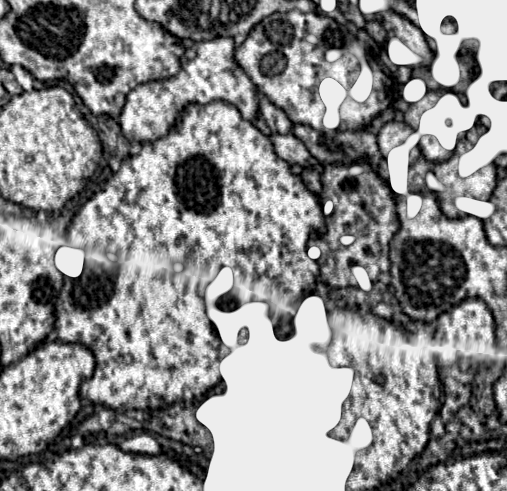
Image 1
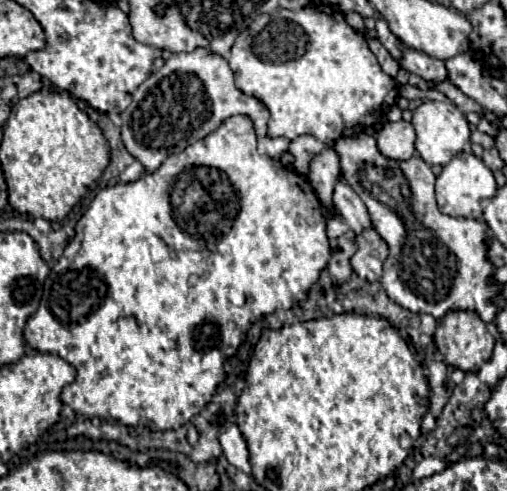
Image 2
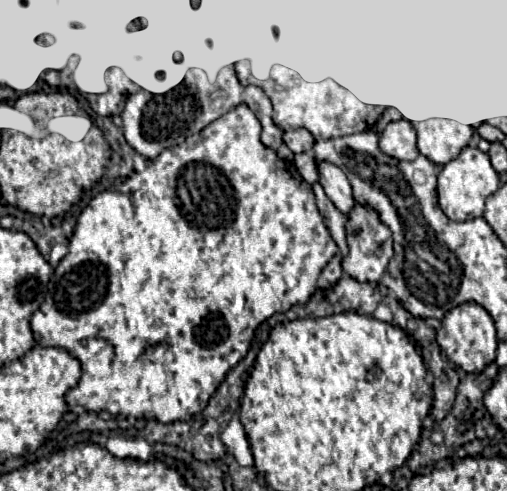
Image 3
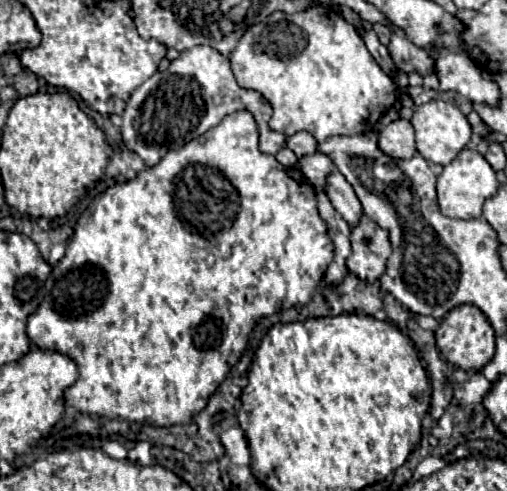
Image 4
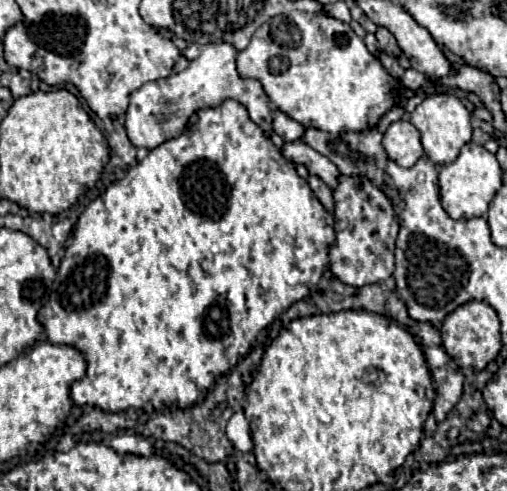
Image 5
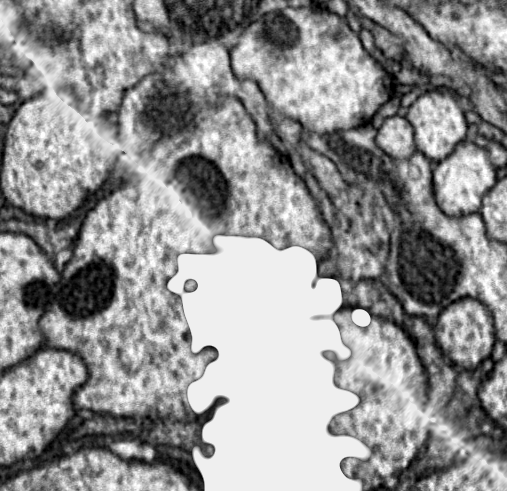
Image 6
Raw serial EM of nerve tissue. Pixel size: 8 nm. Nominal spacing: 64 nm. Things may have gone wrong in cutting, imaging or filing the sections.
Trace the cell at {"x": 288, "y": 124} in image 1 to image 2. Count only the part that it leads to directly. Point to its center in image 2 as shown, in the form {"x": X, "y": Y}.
{"x": 306, "y": 148}

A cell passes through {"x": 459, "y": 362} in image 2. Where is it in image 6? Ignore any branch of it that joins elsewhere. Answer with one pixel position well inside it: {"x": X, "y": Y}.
{"x": 465, "y": 331}

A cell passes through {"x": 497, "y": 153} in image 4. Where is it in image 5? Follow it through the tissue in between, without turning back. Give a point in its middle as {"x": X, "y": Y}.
{"x": 506, "y": 160}

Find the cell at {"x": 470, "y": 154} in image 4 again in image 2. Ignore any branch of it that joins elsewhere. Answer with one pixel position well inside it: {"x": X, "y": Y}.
{"x": 464, "y": 183}

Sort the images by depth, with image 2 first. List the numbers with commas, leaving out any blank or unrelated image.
2, 4, 3, 6, 5, 1

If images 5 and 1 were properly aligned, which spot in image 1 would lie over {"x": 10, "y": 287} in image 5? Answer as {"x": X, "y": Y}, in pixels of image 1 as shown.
{"x": 16, "y": 288}

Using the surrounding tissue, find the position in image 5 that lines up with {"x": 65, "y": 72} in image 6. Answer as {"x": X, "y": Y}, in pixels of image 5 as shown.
{"x": 71, "y": 75}

